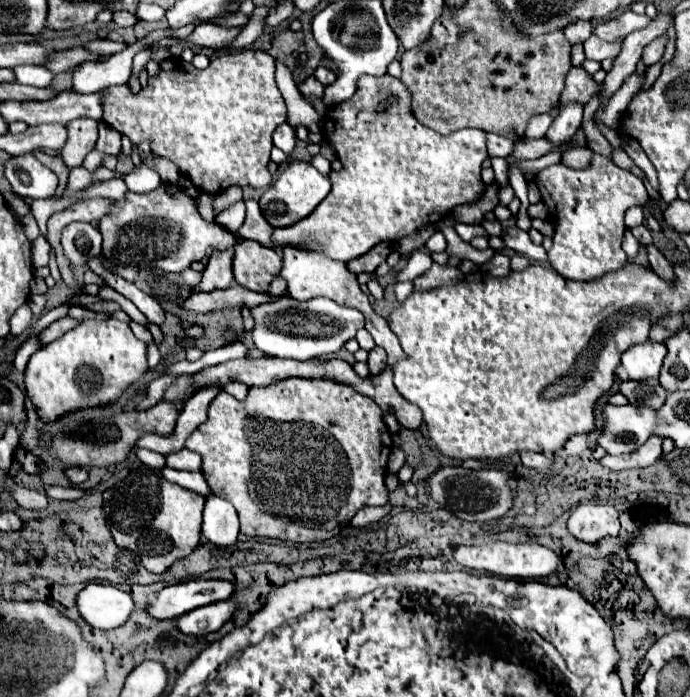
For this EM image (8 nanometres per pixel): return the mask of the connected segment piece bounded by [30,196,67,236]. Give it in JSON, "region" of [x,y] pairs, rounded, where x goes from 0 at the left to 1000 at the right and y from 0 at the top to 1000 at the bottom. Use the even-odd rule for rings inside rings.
{"region":[[[80,281],[77,284],[48,287],[43,301],[54,317],[59,337],[68,339],[68,316],[71,316],[71,310],[77,304],[94,301],[94,296],[97,296],[94,284],[80,284]]]}

